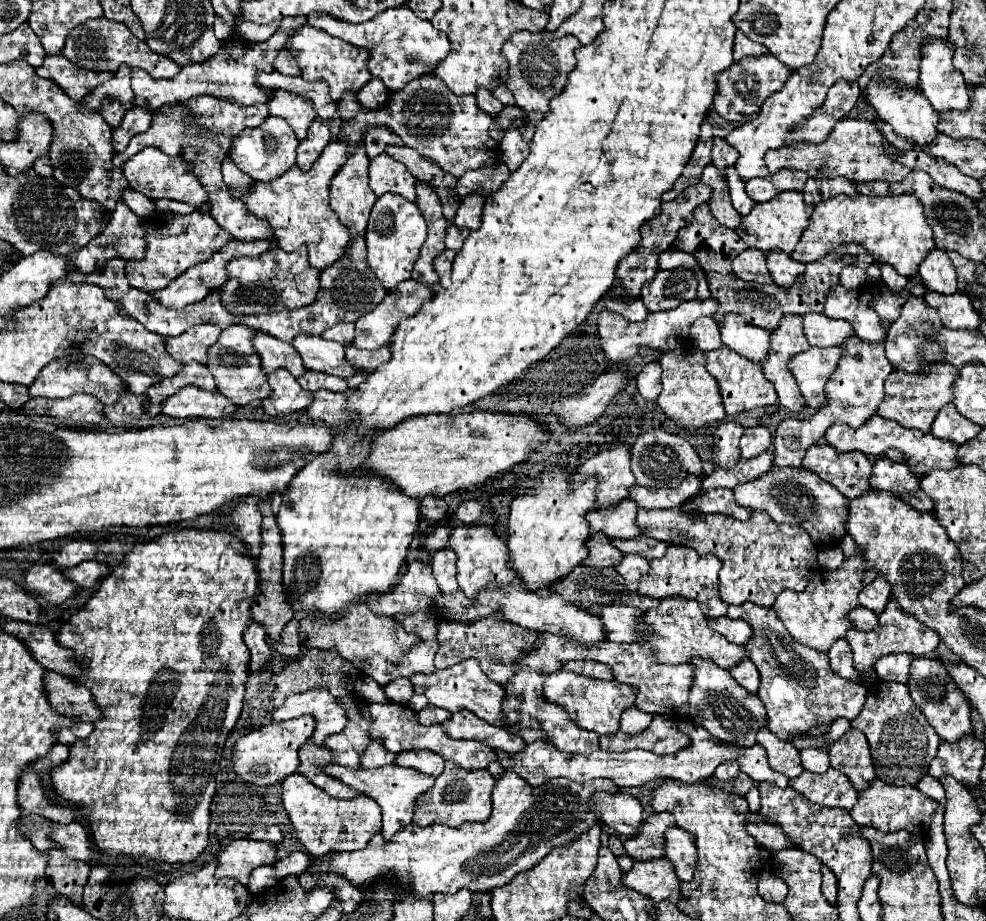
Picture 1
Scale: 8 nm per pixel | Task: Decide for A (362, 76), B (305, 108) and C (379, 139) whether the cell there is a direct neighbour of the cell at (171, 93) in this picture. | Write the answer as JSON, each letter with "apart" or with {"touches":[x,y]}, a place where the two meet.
{"A":{"touches":[293,32]},"B":{"touches":[270,98]},"C":"apart"}

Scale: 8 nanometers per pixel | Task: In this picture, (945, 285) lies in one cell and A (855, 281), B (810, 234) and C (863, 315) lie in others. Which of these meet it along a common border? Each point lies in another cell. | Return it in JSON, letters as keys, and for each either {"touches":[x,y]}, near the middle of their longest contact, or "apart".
{"A":"apart","B":{"touches":[925,257]},"C":"apart"}

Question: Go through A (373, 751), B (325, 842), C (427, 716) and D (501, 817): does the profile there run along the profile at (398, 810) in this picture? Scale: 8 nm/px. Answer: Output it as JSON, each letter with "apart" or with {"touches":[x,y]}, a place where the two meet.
{"A":{"touches":[376,767]},"B":{"touches":[378,806]},"C":"apart","D":{"touches":[394,833]}}

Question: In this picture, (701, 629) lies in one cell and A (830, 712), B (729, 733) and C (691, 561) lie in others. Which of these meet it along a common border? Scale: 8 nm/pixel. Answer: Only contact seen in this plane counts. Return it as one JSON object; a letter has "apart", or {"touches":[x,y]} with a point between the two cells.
{"A":{"touches":[747,651]},"B":{"touches":[710,662]},"C":{"touches":[691,599]}}

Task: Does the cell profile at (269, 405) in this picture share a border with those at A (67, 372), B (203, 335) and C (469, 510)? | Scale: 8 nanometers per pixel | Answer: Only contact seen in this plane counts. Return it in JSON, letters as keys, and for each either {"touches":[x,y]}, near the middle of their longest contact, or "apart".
{"A":"apart","B":"apart","C":"apart"}

